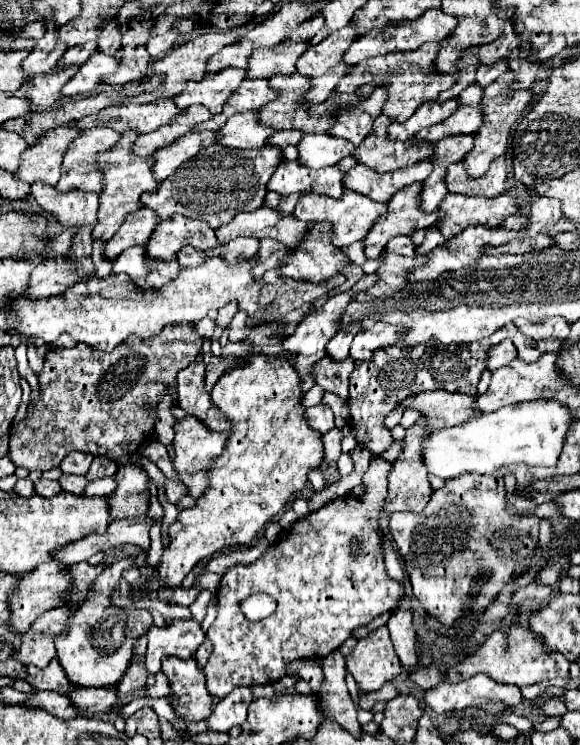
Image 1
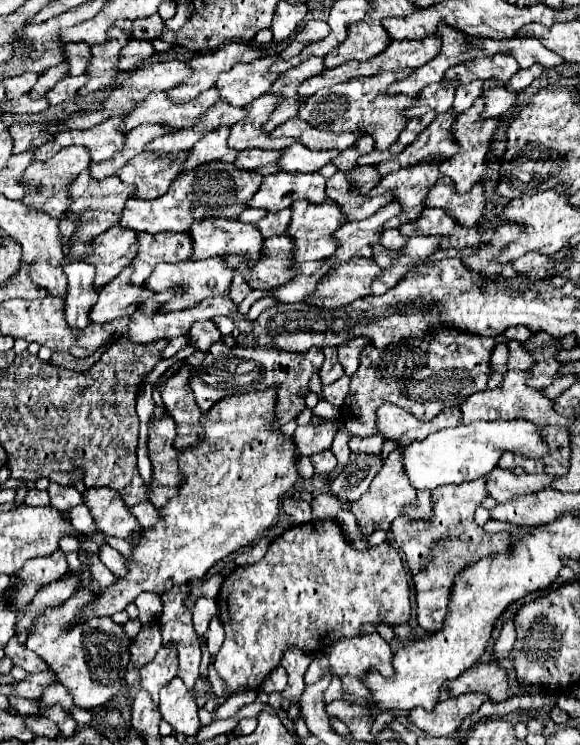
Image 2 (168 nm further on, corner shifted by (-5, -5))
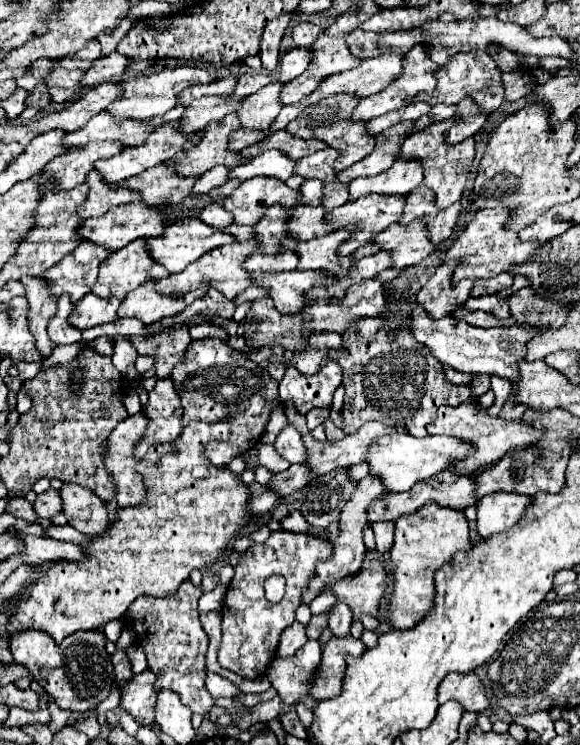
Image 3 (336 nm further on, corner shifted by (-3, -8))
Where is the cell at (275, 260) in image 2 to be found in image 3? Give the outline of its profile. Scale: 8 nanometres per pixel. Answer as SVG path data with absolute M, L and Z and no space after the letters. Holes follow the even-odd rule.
M245 241L245 243L231 243L231 245L223 245L219 249L213 249L211 253L205 253L203 257L199 257L197 261L193 261L185 271L169 275L165 279L159 279L159 293L167 293L167 295L183 295L189 291L195 291L199 283L207 281L211 283L211 287L215 287L217 291L221 291L227 299L235 299L239 293L243 293L247 287L253 285L253 279L249 275L249 271L243 267L243 263L259 249L257 241Z

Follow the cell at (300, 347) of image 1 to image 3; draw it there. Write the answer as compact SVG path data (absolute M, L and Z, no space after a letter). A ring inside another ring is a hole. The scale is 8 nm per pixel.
M219 339L193 341L187 347L185 361L175 365L171 377L175 391L181 397L183 425L189 421L219 421L223 417L235 417L229 441L213 441L207 445L207 459L211 459L213 465L225 465L257 445L269 423L271 411L281 405L277 381L259 363L251 361L247 351L233 351Z

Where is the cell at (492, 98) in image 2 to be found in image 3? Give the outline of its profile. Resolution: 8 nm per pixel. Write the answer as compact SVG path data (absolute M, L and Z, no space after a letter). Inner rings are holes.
M465 97L463 101L459 101L455 117L459 119L459 123L447 131L447 143L451 143L451 145L475 135L489 119L487 113L479 111L479 105L471 97Z

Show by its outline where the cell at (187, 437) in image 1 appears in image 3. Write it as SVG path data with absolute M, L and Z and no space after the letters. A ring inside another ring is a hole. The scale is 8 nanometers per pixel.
M139 411L137 415L131 415L127 417L125 421L121 421L111 437L107 439L107 471L115 477L115 485L117 485L117 503L119 507L133 507L133 505L141 505L145 503L145 497L147 497L147 491L145 491L145 485L143 485L143 475L135 471L135 445L139 443L139 439L143 437L147 425L151 423L151 419Z

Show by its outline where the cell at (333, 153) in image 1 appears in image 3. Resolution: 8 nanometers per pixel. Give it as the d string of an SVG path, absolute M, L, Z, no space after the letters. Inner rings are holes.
M267 149L265 153L257 155L249 163L237 165L231 169L231 179L251 179L251 177L279 177L289 179L295 171L295 159L291 159L287 153L279 149Z

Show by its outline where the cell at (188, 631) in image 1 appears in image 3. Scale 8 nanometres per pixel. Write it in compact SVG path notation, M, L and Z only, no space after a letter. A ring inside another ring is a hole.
M145 669L143 673L133 675L123 687L121 707L135 715L137 721L143 725L149 725L155 719L155 705L159 695L155 683L157 675L151 669Z

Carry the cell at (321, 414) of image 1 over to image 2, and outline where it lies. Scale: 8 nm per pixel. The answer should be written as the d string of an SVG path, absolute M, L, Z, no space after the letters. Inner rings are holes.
M325 420L321 426L305 426L305 428L295 428L293 432L293 442L297 446L297 452L301 456L313 456L331 446L333 436L337 434L337 424L335 420Z

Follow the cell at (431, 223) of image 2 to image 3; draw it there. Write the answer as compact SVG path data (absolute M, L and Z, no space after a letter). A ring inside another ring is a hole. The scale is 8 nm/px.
M427 217L413 219L409 225L393 223L385 231L381 231L373 241L381 249L389 249L393 253L391 267L409 267L417 265L421 259L435 253L437 245L429 239Z

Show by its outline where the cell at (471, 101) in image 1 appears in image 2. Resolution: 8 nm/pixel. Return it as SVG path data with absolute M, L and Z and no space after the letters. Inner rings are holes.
M445 112L445 114L437 114L435 120L431 122L429 128L425 128L425 132L419 134L419 138L407 146L397 158L381 162L377 166L377 174L381 174L381 178L385 178L385 174L397 172L401 168L409 168L421 162L441 162L451 158L457 152L457 142L451 136L451 126L453 120L457 116Z

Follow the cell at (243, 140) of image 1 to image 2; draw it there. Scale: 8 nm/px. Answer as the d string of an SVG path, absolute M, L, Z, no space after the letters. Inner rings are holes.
M217 128L209 134L205 134L191 150L189 150L189 158L185 160L185 166L181 166L181 172L189 172L201 164L209 164L213 160L219 162L233 162L237 150L231 150L227 146L227 136L229 136L229 128Z

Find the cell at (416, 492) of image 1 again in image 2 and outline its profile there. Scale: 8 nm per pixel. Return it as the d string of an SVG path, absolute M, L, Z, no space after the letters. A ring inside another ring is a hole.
M395 448L389 458L383 462L381 470L377 472L377 476L373 478L367 494L363 494L357 502L351 504L351 512L355 514L357 520L357 528L363 536L369 536L375 530L389 530L391 522L403 514L403 506L405 504L413 504L415 502L415 488L409 484L409 478L403 470L403 462L401 462L401 452L403 448Z

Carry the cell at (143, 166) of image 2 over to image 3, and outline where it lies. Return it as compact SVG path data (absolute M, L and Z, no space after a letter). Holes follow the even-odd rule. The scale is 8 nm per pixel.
M97 169L87 173L87 185L89 185L87 205L83 205L83 209L79 209L79 215L83 219L101 217L111 207L143 199L143 195L137 193L135 189L123 189L119 183L107 183L101 177L101 173L97 173Z

